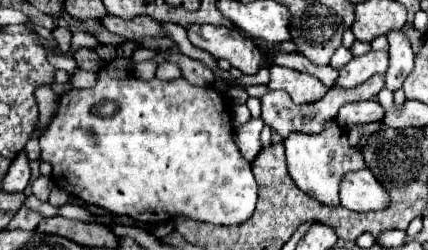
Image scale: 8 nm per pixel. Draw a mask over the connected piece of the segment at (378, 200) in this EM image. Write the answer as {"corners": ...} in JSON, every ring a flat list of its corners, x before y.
{"corners":[[364,168,342,176,340,204,354,212,370,212,370,210,382,210,390,202,386,190,382,190,382,186,370,174,370,170]]}

